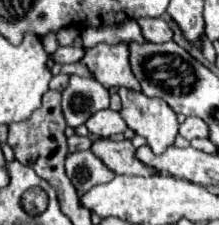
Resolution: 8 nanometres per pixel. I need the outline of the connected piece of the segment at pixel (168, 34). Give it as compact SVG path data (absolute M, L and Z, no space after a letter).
M138 19L140 27L142 27L142 35L150 41L150 43L166 43L172 41L172 29L168 27L168 23L164 19Z

